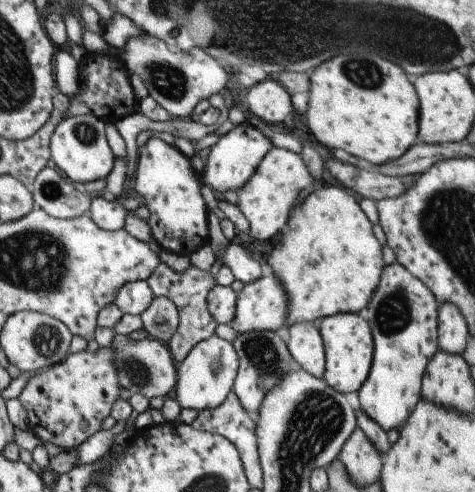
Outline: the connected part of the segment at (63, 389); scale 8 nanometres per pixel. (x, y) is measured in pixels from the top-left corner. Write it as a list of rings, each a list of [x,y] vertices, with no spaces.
[[[112,347],[100,348],[97,353],[81,351],[71,354],[64,363],[56,364],[45,371],[35,373],[25,385],[18,399],[27,411],[27,427],[41,437],[44,442],[56,444],[63,450],[78,448],[102,429],[104,419],[111,415],[114,404],[121,398],[120,388],[124,388],[119,379]]]

